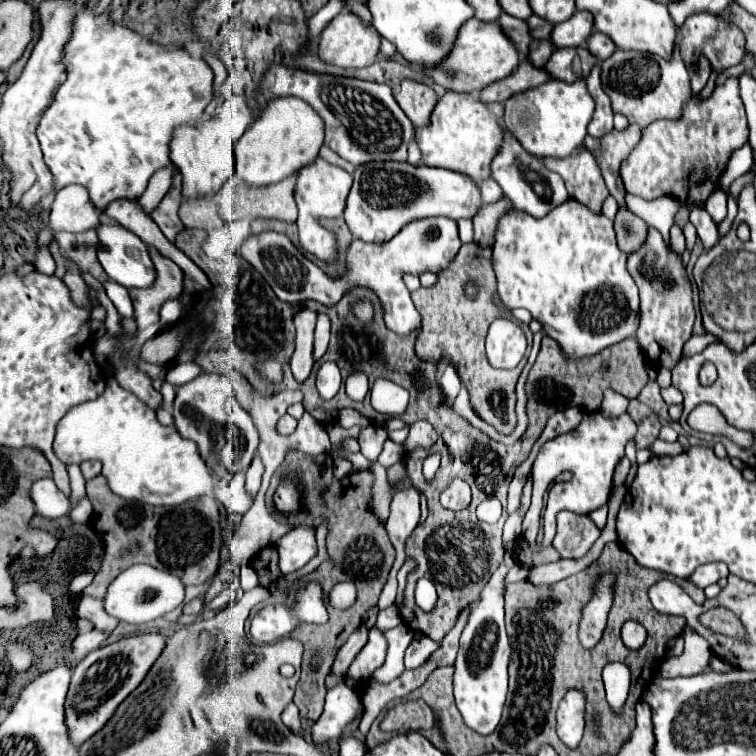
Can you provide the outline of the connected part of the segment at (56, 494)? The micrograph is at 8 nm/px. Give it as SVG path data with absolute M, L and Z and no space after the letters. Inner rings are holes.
M51 478L35 480L31 486L31 500L35 506L35 514L45 518L61 518L69 512L69 500Z

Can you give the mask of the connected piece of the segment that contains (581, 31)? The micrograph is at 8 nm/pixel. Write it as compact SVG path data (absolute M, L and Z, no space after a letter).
M581 10L575 12L569 20L553 26L551 42L555 44L555 48L575 48L583 46L589 34L591 34L591 14Z

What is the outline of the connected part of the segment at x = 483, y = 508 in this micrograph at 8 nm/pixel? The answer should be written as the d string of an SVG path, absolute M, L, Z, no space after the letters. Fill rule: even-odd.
M487 498L477 506L477 518L487 524L495 524L501 518L501 502L497 498Z

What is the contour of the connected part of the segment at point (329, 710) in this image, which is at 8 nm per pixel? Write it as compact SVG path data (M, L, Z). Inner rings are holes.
M343 682L333 686L327 692L325 710L321 718L315 722L311 730L311 738L315 744L337 740L343 734L343 728L355 718L355 714L363 710L361 700L355 692L349 690Z

